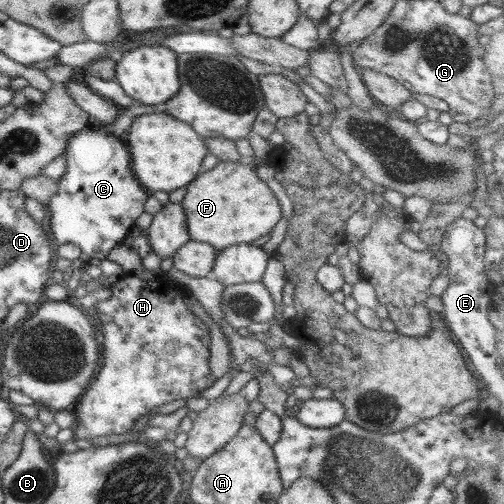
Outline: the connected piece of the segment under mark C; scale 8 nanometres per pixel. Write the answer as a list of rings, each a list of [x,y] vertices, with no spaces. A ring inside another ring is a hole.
[[[86,128],[68,138],[65,153],[66,174],[57,181],[57,190],[46,205],[52,213],[51,223],[54,242],[77,244],[90,258],[106,259],[114,246],[122,244],[134,227],[136,219],[144,212],[144,203],[150,196],[132,173],[129,146],[124,138],[112,136],[104,128]]]

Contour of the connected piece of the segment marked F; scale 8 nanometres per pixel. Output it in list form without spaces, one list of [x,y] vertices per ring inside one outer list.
[[[220,161],[212,170],[200,173],[191,180],[185,189],[187,193],[180,203],[186,215],[190,238],[211,244],[217,250],[233,244],[251,243],[254,239],[267,236],[282,218],[278,199],[268,185],[257,176],[256,170],[247,164],[247,161]]]

